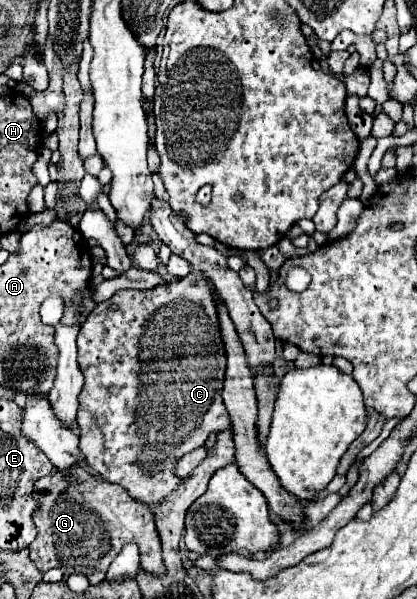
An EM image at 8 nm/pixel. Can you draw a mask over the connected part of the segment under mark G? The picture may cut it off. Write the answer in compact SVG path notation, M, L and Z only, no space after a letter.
M74 466L72 476L68 478L58 470L40 478L34 498L38 498L40 506L34 512L38 536L30 544L30 558L42 574L50 568L60 568L66 576L74 572L92 576L96 570L108 570L112 560L128 542L140 546L140 562L144 570L164 574L154 516L146 504L130 498L122 486L100 480L84 468Z

